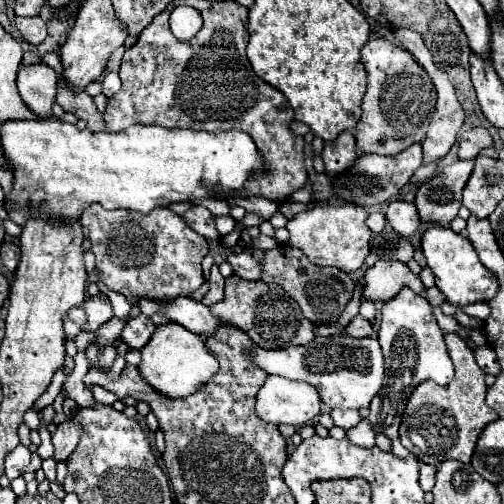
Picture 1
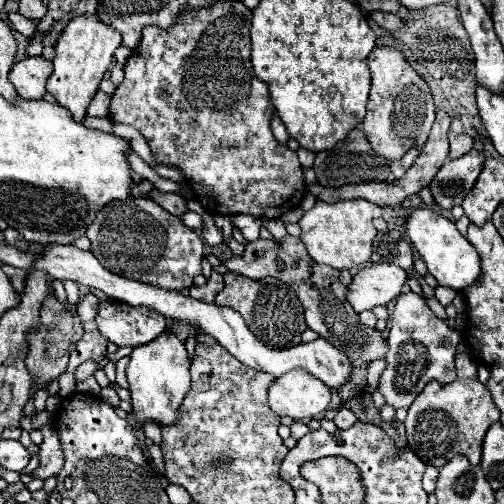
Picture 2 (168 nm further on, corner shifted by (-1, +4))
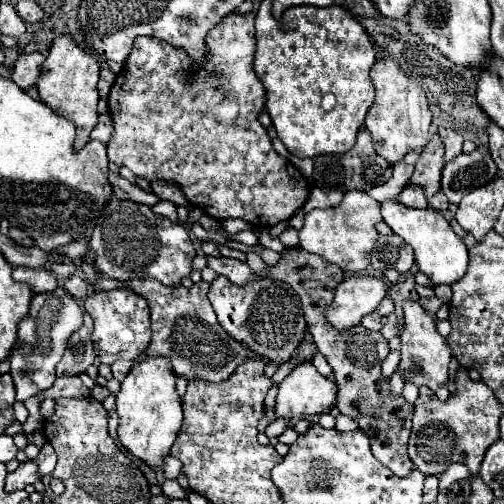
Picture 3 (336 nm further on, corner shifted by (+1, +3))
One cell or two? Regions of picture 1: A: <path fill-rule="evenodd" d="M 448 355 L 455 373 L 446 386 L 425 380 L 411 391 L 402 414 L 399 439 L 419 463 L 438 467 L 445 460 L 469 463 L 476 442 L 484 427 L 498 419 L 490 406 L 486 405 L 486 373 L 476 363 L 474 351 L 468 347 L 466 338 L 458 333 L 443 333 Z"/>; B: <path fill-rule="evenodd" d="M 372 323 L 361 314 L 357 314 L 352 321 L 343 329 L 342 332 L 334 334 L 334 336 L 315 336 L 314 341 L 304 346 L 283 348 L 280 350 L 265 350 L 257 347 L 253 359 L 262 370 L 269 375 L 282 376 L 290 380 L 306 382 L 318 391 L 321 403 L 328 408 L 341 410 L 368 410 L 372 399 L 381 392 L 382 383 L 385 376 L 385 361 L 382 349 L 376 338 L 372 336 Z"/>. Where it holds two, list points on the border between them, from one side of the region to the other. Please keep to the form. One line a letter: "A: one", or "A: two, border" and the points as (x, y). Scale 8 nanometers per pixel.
A: one
B: two, border (342, 332), (348, 336), (369, 337)

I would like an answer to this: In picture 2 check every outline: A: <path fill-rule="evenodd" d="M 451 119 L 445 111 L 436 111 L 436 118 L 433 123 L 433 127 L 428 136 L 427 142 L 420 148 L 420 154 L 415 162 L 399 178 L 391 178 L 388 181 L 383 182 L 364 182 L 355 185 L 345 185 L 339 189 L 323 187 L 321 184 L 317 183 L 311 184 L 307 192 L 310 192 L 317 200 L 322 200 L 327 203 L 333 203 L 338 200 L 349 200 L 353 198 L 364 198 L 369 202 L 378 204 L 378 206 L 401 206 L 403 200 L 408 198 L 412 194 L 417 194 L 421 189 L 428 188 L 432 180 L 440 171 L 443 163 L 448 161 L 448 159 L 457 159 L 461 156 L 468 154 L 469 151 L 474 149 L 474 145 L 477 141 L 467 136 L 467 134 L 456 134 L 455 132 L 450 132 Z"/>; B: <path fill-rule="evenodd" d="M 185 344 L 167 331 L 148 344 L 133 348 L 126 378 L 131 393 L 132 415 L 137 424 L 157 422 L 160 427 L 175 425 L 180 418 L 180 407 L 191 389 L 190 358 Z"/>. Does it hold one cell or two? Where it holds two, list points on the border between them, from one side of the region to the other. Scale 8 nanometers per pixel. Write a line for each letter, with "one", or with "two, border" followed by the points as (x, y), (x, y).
A: two, border (450, 132), (447, 135), (449, 143), (448, 158)
B: one

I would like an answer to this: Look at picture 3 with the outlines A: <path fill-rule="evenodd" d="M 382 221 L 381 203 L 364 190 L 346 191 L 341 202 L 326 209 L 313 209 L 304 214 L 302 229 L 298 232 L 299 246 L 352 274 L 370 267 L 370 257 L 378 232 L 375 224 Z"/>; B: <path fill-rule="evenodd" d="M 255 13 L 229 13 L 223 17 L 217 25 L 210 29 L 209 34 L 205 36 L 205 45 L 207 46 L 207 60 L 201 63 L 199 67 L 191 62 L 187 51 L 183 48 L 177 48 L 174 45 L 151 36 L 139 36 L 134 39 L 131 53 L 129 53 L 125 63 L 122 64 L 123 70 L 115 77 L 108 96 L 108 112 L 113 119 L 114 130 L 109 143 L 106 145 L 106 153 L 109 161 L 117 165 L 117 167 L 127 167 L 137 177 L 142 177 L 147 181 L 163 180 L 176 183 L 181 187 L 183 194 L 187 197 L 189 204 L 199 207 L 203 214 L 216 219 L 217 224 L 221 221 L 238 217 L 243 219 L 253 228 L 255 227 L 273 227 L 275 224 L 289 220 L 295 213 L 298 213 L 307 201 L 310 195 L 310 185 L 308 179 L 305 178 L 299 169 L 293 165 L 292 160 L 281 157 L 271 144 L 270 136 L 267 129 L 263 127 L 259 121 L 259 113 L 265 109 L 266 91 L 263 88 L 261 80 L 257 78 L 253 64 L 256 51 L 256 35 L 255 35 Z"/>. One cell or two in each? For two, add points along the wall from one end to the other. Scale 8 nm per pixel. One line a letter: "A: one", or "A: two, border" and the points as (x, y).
A: one
B: one

